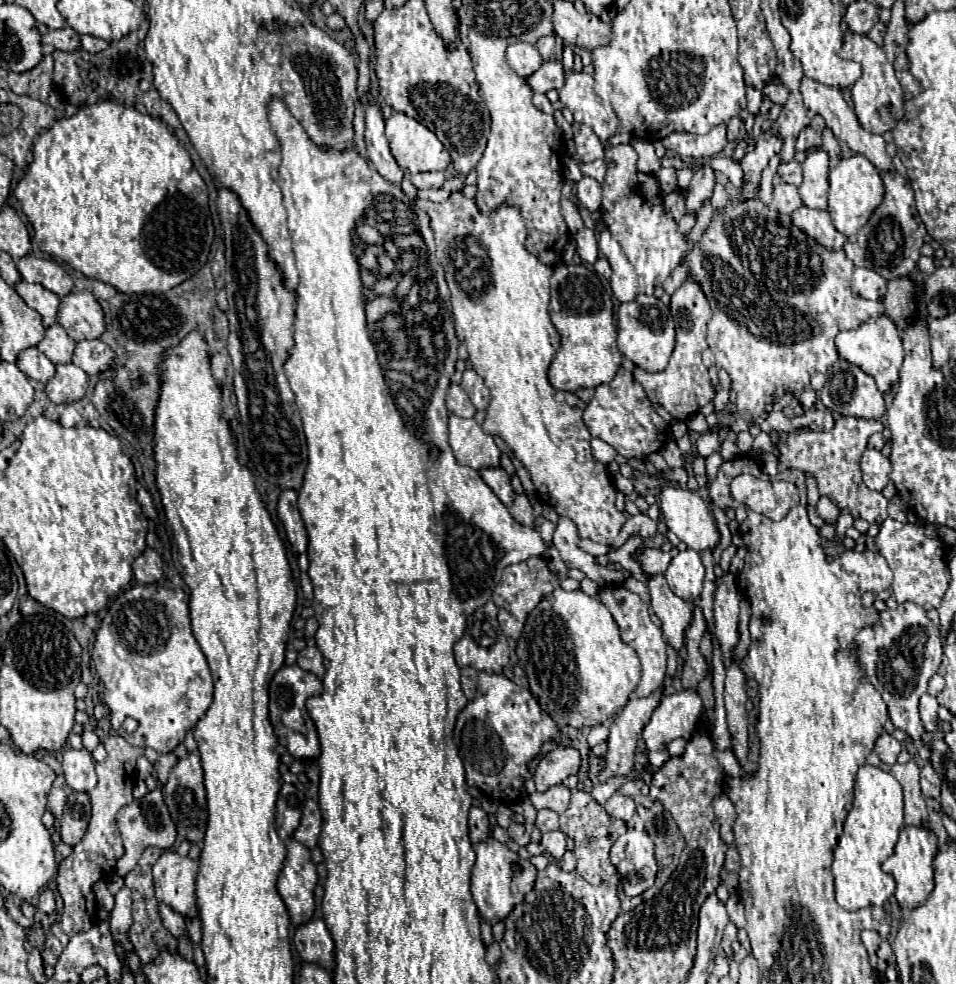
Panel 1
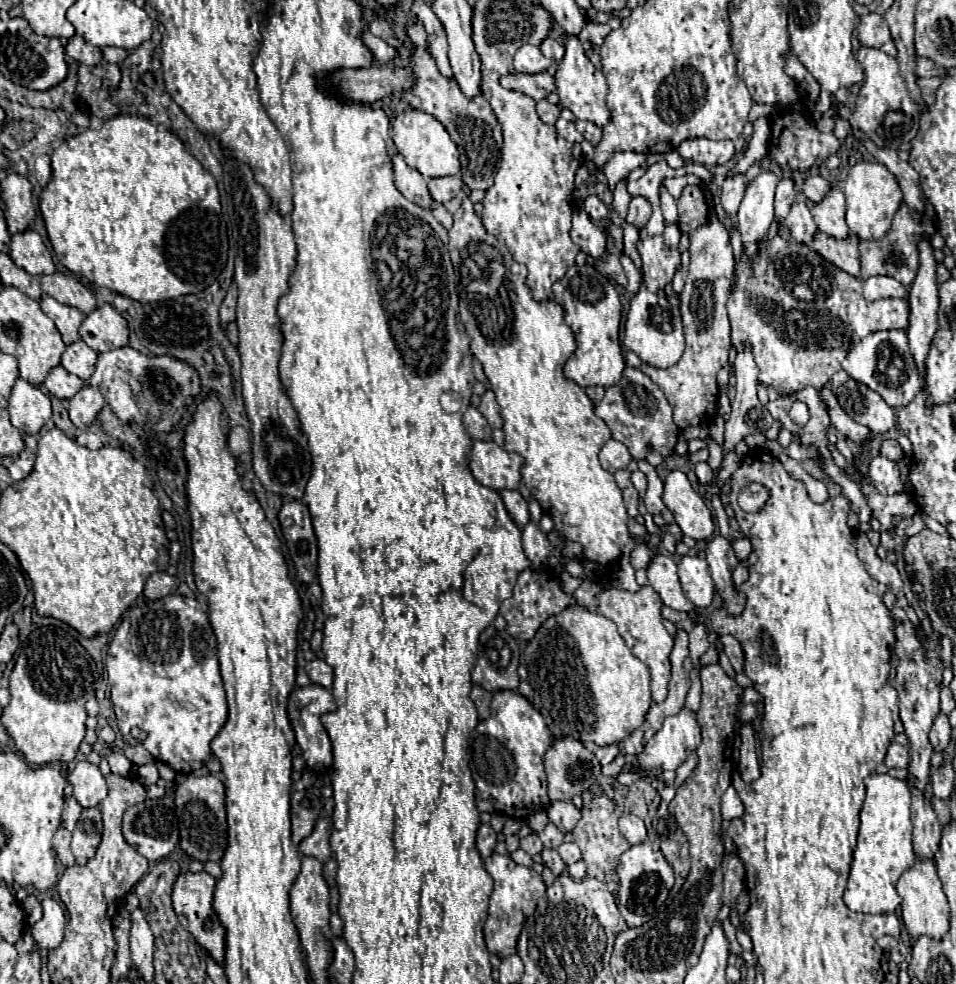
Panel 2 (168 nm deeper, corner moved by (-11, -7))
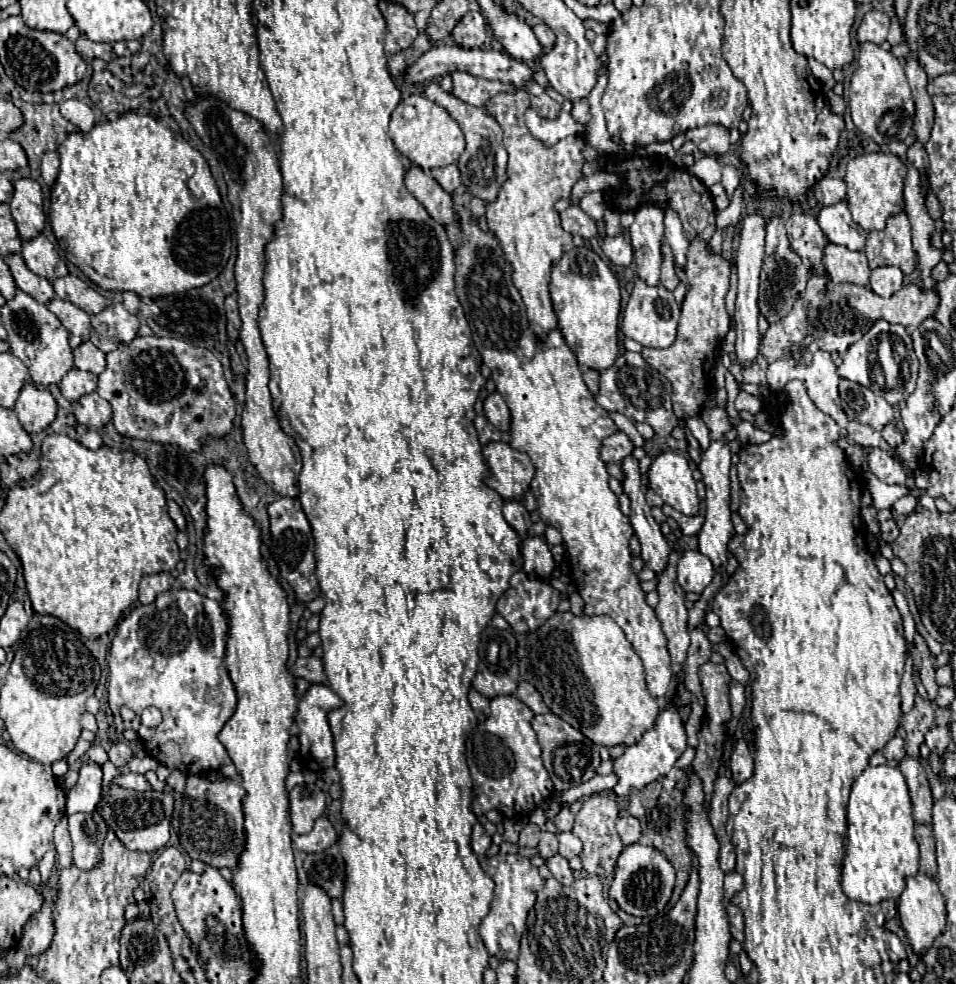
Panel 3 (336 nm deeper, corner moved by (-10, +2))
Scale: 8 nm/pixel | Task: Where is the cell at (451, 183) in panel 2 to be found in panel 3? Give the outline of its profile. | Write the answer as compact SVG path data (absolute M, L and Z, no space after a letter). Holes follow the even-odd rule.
M450 164L450 166L444 166L444 168L434 168L434 170L432 170L432 178L434 178L448 194L452 194L452 192L462 184L462 180L460 180L460 170L458 170L456 164Z

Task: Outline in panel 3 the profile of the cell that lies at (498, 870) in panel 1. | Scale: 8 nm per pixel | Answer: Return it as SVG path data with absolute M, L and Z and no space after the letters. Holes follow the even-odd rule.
M500 852L494 858L484 858L482 868L490 874L496 888L494 888L490 912L480 922L480 936L490 956L496 956L498 960L516 960L520 948L520 936L526 926L526 916L536 902L536 892L542 890L544 886L544 878L540 878L538 868L534 868L530 860L520 854L512 856Z

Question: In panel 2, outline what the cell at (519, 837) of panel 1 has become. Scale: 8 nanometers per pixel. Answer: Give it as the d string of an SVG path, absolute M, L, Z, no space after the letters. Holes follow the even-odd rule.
M531 833L529 837L521 839L521 849L523 849L523 851L527 851L529 855L535 855L535 853L541 853L543 843L541 843L541 839L537 837L537 833Z

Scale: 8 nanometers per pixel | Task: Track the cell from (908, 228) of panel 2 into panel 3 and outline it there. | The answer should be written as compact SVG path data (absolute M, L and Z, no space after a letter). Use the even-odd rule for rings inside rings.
M904 212L888 218L884 230L872 230L866 238L866 256L870 268L898 266L904 274L914 272L916 254L910 240L910 222Z

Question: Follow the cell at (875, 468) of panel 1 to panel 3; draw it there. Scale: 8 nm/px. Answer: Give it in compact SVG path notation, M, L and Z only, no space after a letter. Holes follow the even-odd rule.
M872 448L868 452L868 470L882 482L886 484L904 484L906 482L906 472L902 468L902 464L892 458L888 452L884 452L882 448Z

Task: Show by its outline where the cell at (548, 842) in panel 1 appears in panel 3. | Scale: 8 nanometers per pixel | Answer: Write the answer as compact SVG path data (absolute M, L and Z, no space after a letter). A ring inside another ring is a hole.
M562 832L558 834L558 840L560 840L560 854L564 858L572 858L572 856L578 856L582 852L582 842L572 834L572 832Z

